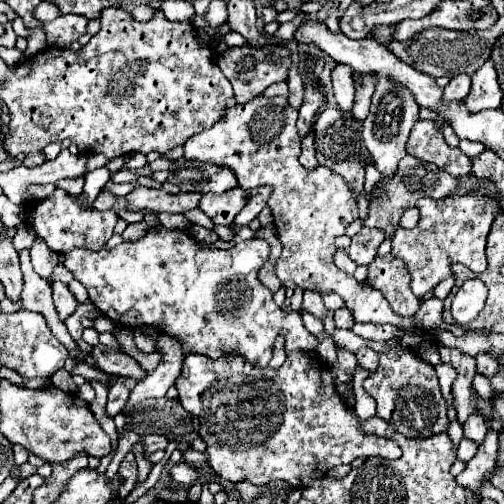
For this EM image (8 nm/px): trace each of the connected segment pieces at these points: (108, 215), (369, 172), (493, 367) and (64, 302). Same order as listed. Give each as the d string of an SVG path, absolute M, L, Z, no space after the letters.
M98 168L98 170L92 170L86 174L86 184L84 184L84 190L80 196L70 196L64 190L56 188L52 196L36 202L28 210L28 222L34 228L36 236L40 236L48 244L48 248L54 250L56 254L68 254L74 248L86 248L92 252L102 250L104 244L112 236L118 216L116 216L116 212L94 210L92 204L108 180L110 180L108 168Z
M365 161L365 163L366 163L366 166L365 166L364 191L372 192L373 189L376 187L376 184L382 178L382 175L374 165L369 164L367 161Z
M476 354L476 368L484 376L492 376L498 370L498 362L490 358L490 354Z
M54 282L52 290L54 290L54 306L56 306L60 318L66 320L74 312L74 308L76 308L78 302L76 302L74 294L70 292L68 284L64 284L64 282Z

